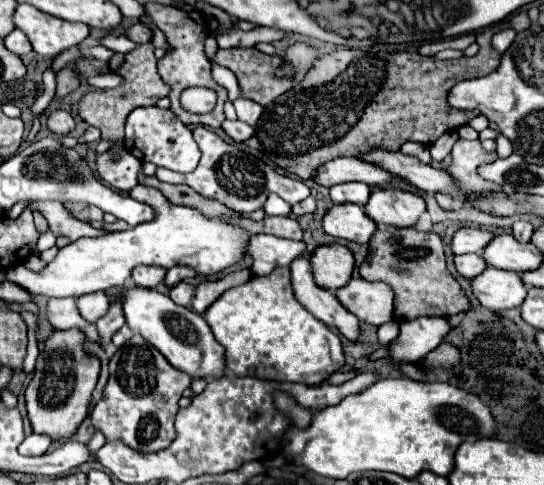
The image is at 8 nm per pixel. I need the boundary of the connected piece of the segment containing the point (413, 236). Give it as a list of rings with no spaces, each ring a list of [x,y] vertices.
[[[386,227],[378,229],[368,245],[368,257],[358,271],[366,281],[384,281],[394,289],[396,319],[416,319],[422,315],[452,317],[470,309],[466,293],[446,269],[444,245],[436,233],[424,233],[416,227]]]

